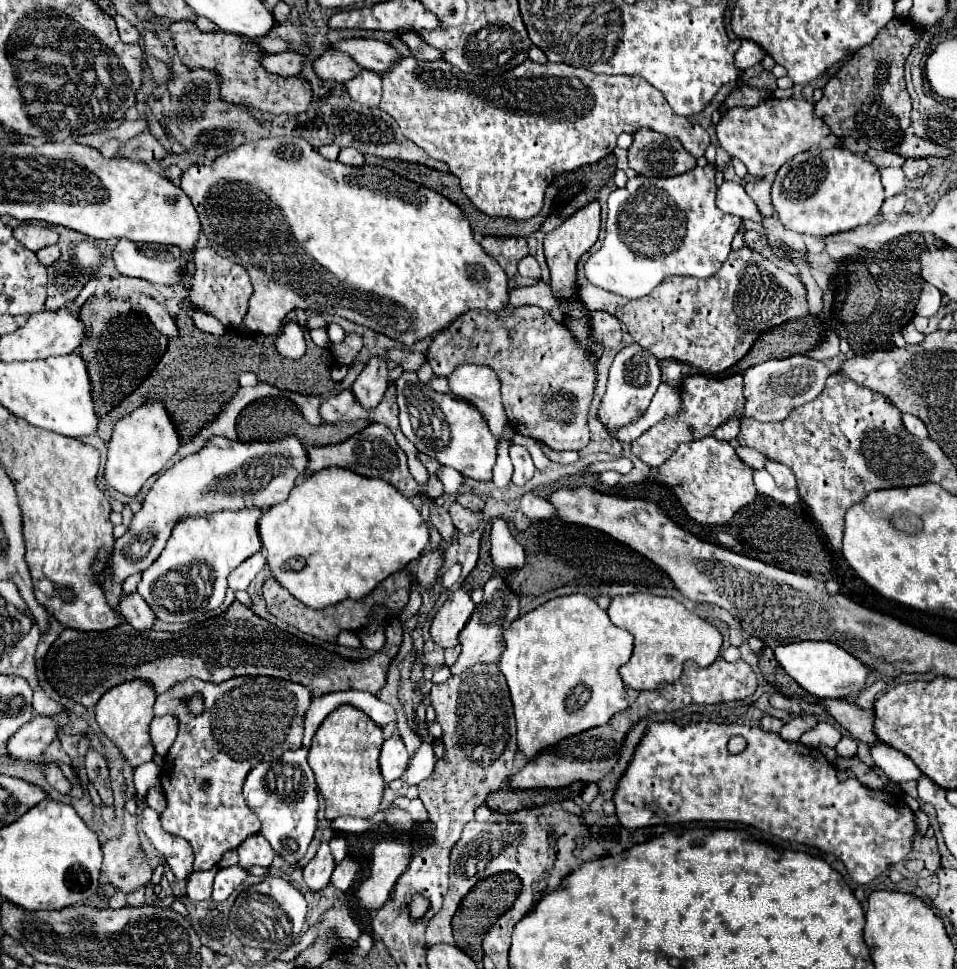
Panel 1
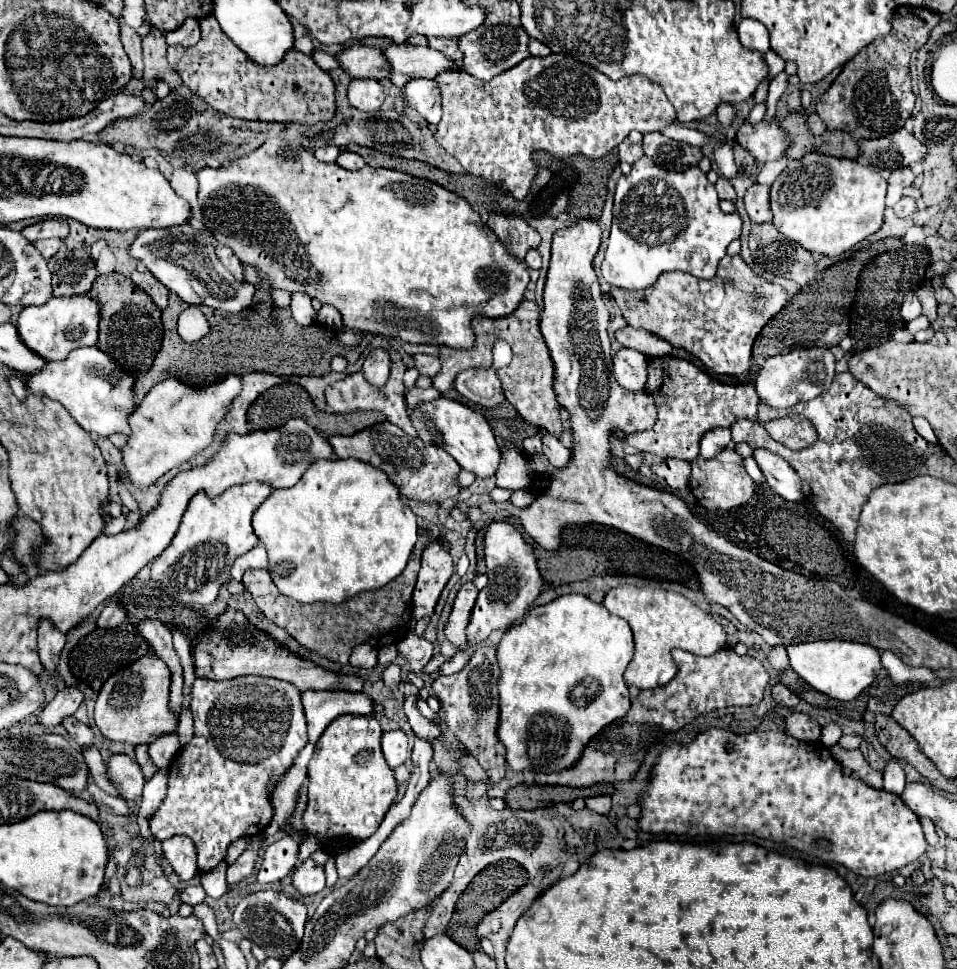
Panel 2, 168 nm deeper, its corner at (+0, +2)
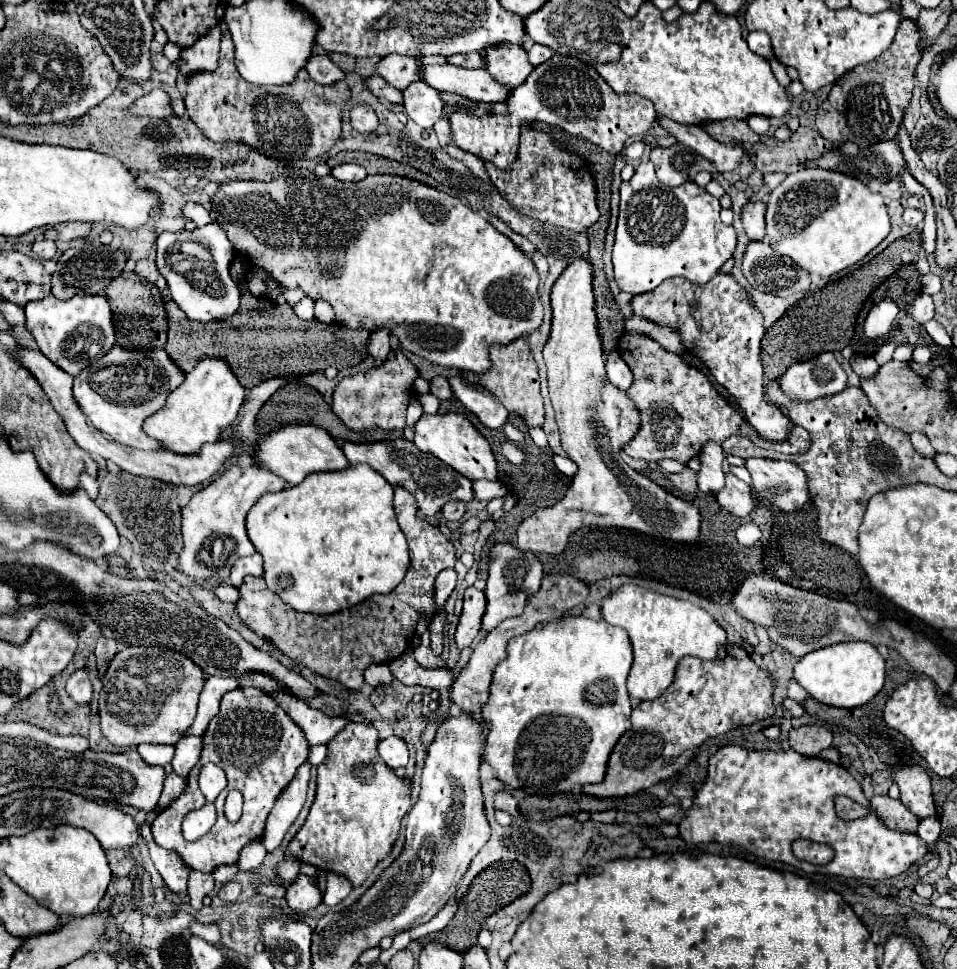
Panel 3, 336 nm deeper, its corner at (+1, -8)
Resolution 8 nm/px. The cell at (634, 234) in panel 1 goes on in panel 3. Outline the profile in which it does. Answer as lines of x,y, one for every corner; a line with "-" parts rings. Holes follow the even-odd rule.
650,162
638,164
634,176
620,186
620,216
612,252
614,280
620,290
644,294
662,280
684,276
694,284
712,280
736,248
736,230
720,220
720,202
696,182
676,188
660,184

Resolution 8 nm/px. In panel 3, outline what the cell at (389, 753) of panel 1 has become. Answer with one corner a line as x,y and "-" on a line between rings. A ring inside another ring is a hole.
390,736
386,740
380,740
378,744
378,754
380,758
392,768
400,768
400,766
406,766
408,764
408,748
406,748
406,742
396,738
396,736

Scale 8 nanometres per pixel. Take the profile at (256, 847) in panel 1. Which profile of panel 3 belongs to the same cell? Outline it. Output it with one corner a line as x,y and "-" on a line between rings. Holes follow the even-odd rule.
236,880
226,882
220,890
218,890
218,898
224,902
236,902
236,898
240,896
240,884

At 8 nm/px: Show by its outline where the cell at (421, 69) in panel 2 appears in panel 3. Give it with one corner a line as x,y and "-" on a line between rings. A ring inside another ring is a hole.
452,64
424,66
422,80
436,90
460,94
474,102
504,102
512,88
500,86
486,70
468,70

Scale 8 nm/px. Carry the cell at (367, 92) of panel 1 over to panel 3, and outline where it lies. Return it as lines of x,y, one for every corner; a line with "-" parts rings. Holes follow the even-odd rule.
356,106
352,108
350,112
350,118
352,118
352,128
360,134
370,134
378,128
378,118
374,114
372,108
368,106

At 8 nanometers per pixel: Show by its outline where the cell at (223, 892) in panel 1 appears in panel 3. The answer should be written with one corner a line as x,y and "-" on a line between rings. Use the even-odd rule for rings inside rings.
282,860
276,868
276,876
282,880
292,880
298,876
298,872
300,872
300,862
296,860

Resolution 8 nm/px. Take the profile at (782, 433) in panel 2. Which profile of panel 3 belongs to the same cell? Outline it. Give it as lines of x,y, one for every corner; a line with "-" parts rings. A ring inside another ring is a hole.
624,332
618,340
618,352
634,374
634,382
626,394
640,412
638,434
632,438
632,442
622,446
630,458
642,458
648,462
672,458
686,464
690,458
700,454
706,442
714,440
722,444
732,434
746,436
760,448
784,454
798,454
810,448
810,436
804,428
792,428
788,438
782,442
760,438
758,432
746,422
746,418
714,390
710,380
700,370
686,364
678,354
666,352
650,336

